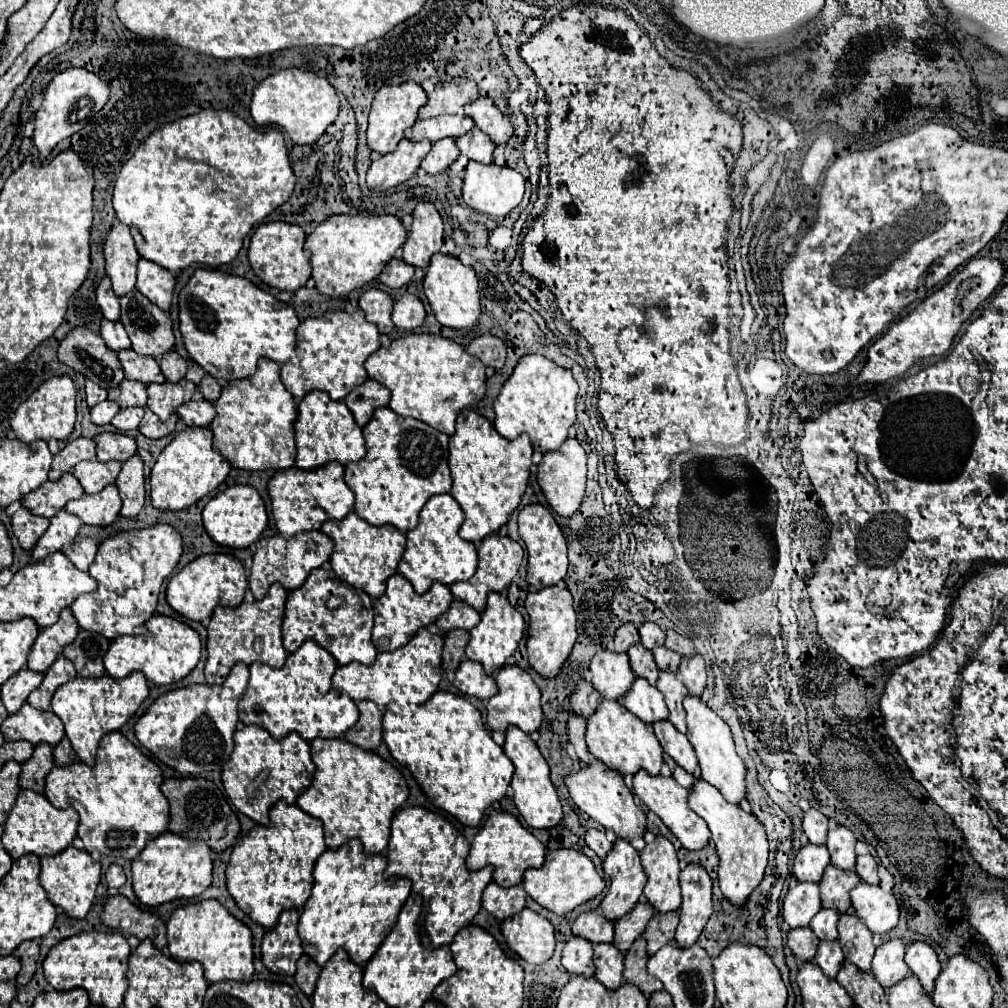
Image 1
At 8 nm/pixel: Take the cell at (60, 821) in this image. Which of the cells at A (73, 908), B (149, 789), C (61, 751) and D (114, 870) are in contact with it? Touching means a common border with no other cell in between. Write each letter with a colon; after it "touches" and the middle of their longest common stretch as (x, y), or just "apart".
A: touches (56, 852)
B: touches (64, 808)
C: apart
D: apart

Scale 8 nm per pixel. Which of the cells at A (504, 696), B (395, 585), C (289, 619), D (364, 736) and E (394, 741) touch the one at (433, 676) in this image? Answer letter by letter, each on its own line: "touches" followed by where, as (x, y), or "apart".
A: apart
B: touches (403, 645)
C: touches (359, 662)
D: touches (371, 701)
E: touches (409, 703)

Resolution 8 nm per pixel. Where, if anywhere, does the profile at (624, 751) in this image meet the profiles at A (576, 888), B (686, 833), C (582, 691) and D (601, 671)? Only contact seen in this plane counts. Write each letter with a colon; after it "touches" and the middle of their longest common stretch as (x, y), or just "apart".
A: apart
B: touches (646, 771)
C: touches (594, 708)
D: touches (611, 699)

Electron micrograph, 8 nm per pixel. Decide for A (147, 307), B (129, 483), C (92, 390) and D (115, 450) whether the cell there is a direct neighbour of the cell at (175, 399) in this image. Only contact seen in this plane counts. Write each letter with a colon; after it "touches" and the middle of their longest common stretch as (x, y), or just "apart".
A: apart
B: apart
C: apart
D: apart

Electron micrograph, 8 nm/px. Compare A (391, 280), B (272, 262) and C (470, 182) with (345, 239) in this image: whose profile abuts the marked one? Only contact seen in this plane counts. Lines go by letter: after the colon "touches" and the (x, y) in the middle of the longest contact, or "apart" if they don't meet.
A: touches (383, 267)
B: touches (307, 254)
C: apart

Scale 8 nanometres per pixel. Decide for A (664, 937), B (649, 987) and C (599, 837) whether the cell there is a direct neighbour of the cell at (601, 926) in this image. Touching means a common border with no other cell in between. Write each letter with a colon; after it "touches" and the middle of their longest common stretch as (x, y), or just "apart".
A: apart
B: apart
C: apart

